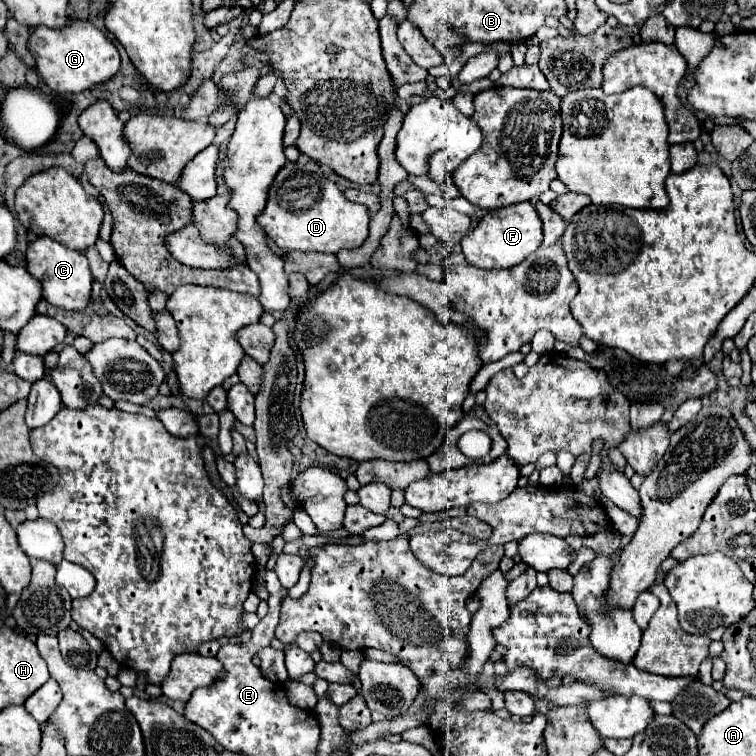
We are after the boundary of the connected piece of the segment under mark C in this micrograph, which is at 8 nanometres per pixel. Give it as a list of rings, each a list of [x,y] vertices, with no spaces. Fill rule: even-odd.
[[[38,236],[34,242],[28,244],[26,270],[40,280],[42,298],[52,306],[64,310],[82,310],[84,306],[88,306],[92,292],[92,274],[88,268],[88,260],[82,252],[76,252],[48,236]]]

